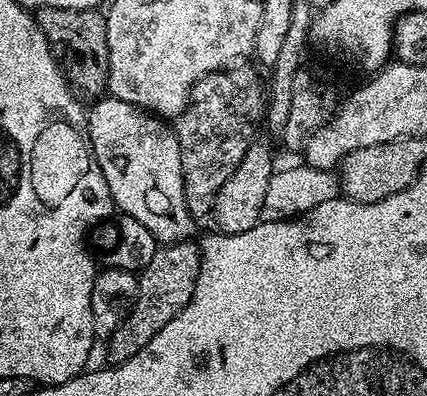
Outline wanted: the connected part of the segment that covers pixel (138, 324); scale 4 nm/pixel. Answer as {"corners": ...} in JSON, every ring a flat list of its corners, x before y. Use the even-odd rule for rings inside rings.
{"corners":[[184,240,181,244,168,244,157,247,150,266,146,266,138,273,138,295,128,309,128,317,114,330,114,334,107,337,108,356,113,365,126,362,170,322,190,302,194,294,194,286,198,282,200,273,201,245,191,244]]}

